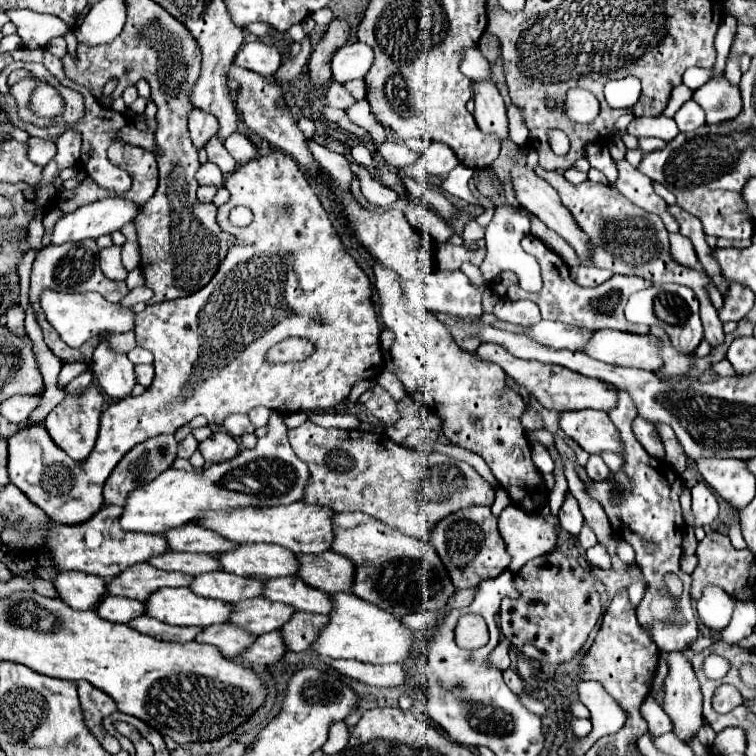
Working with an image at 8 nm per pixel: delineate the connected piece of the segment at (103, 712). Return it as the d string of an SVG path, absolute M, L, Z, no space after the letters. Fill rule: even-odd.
M79 681L77 687L79 687L79 701L81 701L81 709L83 709L83 713L85 713L85 723L87 723L87 727L89 727L91 733L99 739L99 743L101 743L111 755L115 755L115 753L121 749L121 745L119 745L119 741L117 741L113 735L109 735L109 733L105 731L105 727L103 727L103 719L105 719L107 715L111 715L111 713L117 711L115 701L113 701L109 695L101 693L101 689L89 685L89 681Z

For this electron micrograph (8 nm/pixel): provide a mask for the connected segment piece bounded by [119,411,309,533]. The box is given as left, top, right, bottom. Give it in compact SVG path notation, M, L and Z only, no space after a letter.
M271 411L269 433L257 439L253 449L243 449L231 461L207 465L205 471L199 473L171 467L157 475L151 483L133 489L123 505L119 525L125 531L163 533L167 529L189 523L207 509L235 509L247 505L273 507L295 503L301 499L307 477L309 471L305 461L293 453L287 441L287 427L283 417L277 411Z

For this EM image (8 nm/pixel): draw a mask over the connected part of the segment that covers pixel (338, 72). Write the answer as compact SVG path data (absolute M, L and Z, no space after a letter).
M347 43L343 45L331 61L333 77L337 83L345 83L351 79L363 79L373 63L373 49L365 43Z

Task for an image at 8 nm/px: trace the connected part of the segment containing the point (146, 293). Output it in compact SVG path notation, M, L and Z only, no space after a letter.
M137 287L137 289L133 289L133 291L129 291L123 299L121 299L121 305L125 305L125 307L133 307L135 303L147 303L149 299L153 297L153 291L151 289L147 289L147 287Z

